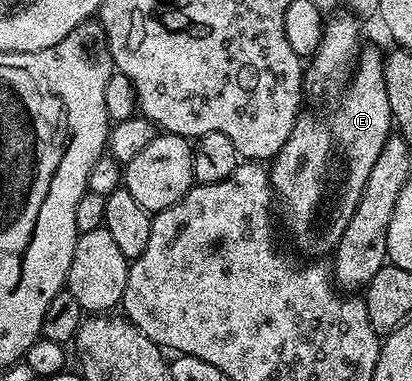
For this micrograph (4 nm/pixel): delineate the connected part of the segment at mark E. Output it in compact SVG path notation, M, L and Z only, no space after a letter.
M360 49L357 55L357 61L351 71L349 81L346 83L345 89L338 95L335 110L331 110L328 114L323 114L318 118L315 114L300 113L298 119L293 124L293 130L289 132L289 140L285 140L285 144L281 148L281 152L277 152L273 161L269 166L271 176L271 189L274 197L283 205L283 218L287 221L287 226L291 229L291 234L295 237L295 242L299 245L299 250L303 256L323 256L319 254L330 255L334 251L335 245L341 240L341 232L345 232L345 228L349 225L349 219L353 217L353 212L357 212L357 200L361 200L361 192L365 192L365 180L369 180L369 172L373 172L373 164L377 164L377 156L381 154L381 148L387 143L387 139L393 134L393 119L391 117L391 109L389 108L389 96L385 96L385 76L383 75L383 59L384 51Z

